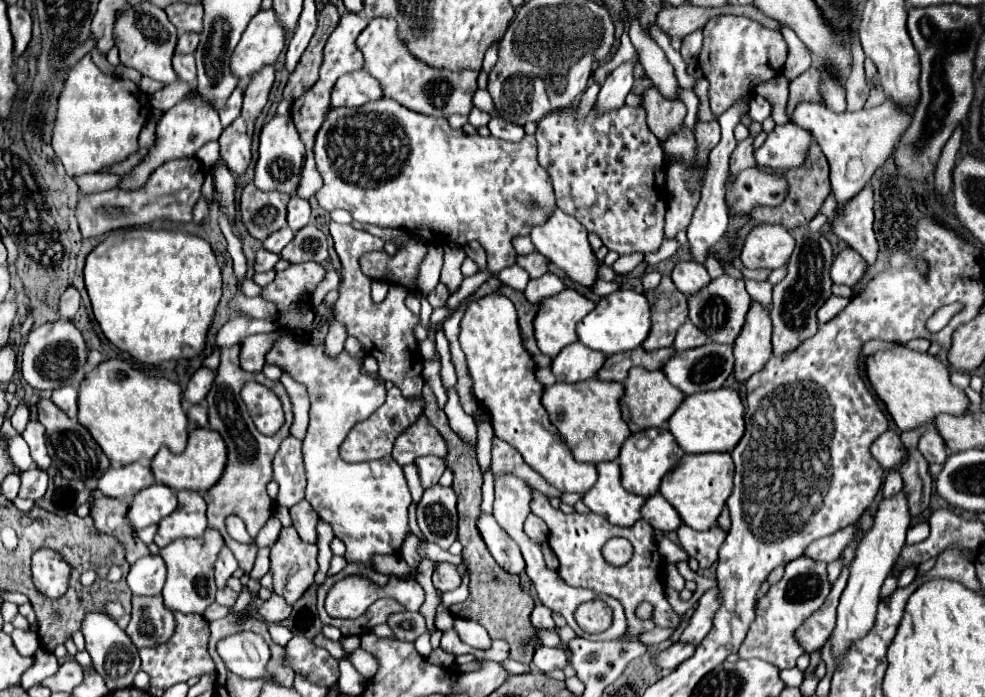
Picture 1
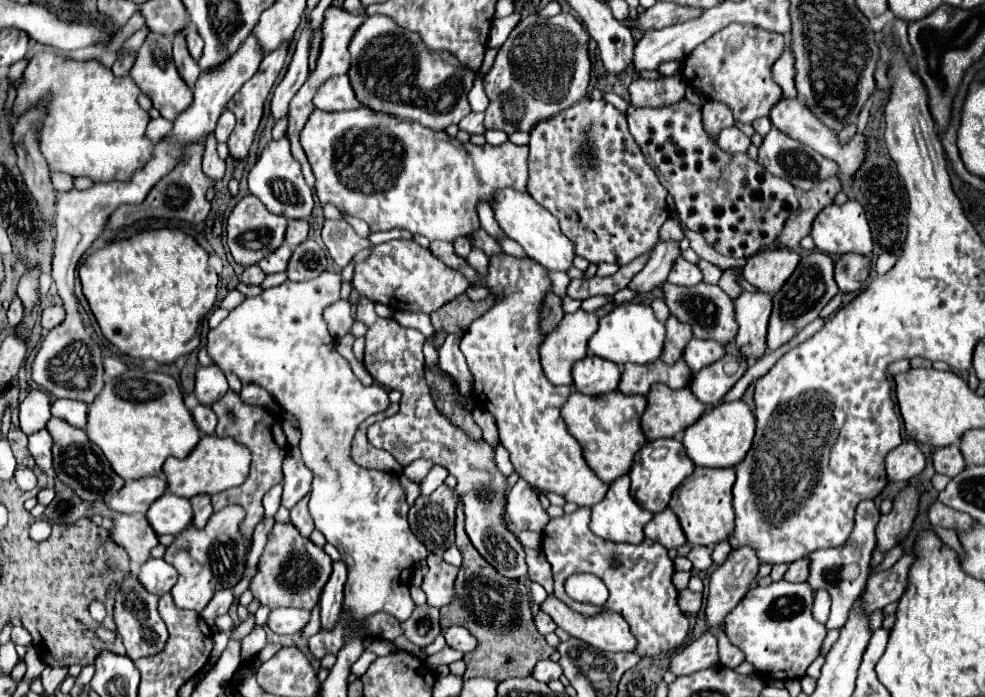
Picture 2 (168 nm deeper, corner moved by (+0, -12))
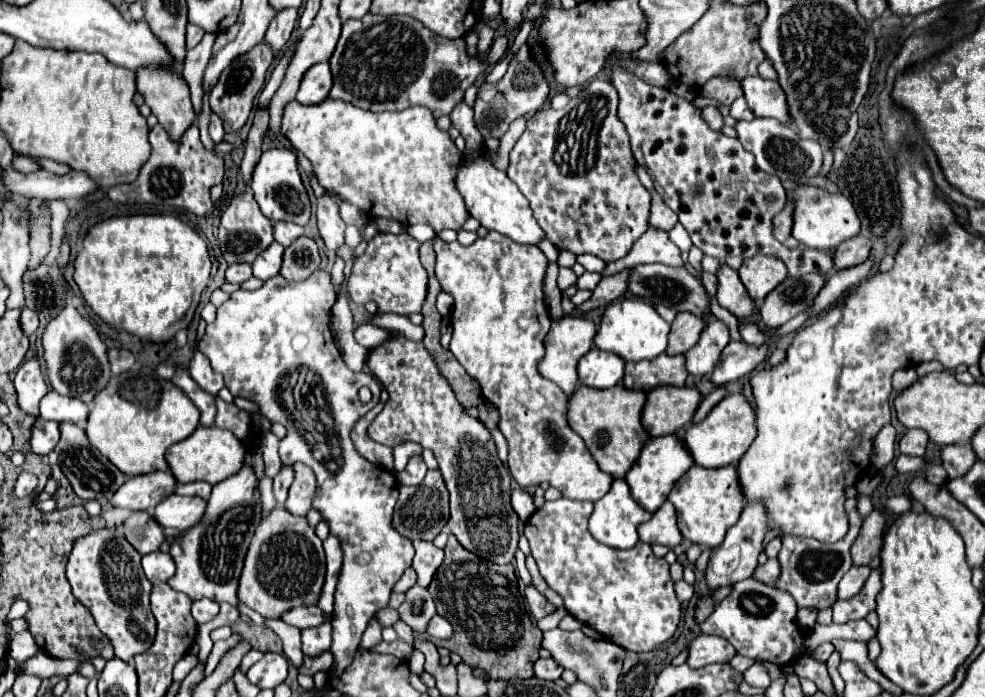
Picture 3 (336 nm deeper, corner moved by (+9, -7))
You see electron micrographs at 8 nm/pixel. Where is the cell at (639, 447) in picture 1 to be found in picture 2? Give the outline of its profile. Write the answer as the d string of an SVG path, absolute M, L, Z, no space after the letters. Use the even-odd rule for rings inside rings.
M664 438L664 440L652 440L648 442L638 454L636 454L636 462L630 470L630 478L632 478L632 498L648 512L652 514L658 514L662 512L670 498L672 498L672 492L674 488L694 472L696 464L688 458L686 450L684 450L684 444L676 438Z

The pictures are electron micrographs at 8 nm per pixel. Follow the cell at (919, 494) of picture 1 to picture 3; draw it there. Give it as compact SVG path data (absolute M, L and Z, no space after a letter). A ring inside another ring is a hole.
M873 511L865 517L861 533L857 541L851 547L853 565L869 565L871 569L881 565L881 547L883 547L883 535L885 535L885 511Z

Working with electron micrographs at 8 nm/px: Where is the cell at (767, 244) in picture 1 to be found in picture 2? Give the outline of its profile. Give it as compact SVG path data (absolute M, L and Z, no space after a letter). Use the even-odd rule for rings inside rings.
M786 248L764 250L748 258L744 266L744 278L764 294L776 294L784 282L792 276L800 262L800 254Z

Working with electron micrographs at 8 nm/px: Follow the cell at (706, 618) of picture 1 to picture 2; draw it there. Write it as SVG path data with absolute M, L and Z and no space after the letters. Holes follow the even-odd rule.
M732 548L726 562L710 576L710 594L706 600L708 626L720 624L726 614L744 598L756 578L760 560L752 548Z

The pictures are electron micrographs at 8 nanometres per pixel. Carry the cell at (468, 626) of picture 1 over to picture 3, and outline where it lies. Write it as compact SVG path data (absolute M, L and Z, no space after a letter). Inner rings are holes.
M435 615L427 627L427 633L437 639L449 639L453 635L453 627L447 619L443 619L441 615Z

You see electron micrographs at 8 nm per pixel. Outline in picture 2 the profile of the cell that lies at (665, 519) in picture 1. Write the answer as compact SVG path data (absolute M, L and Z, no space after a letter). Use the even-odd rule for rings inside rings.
M670 508L654 514L654 518L644 526L644 534L646 538L660 542L664 548L680 548L686 544L686 536L678 524L676 514Z

